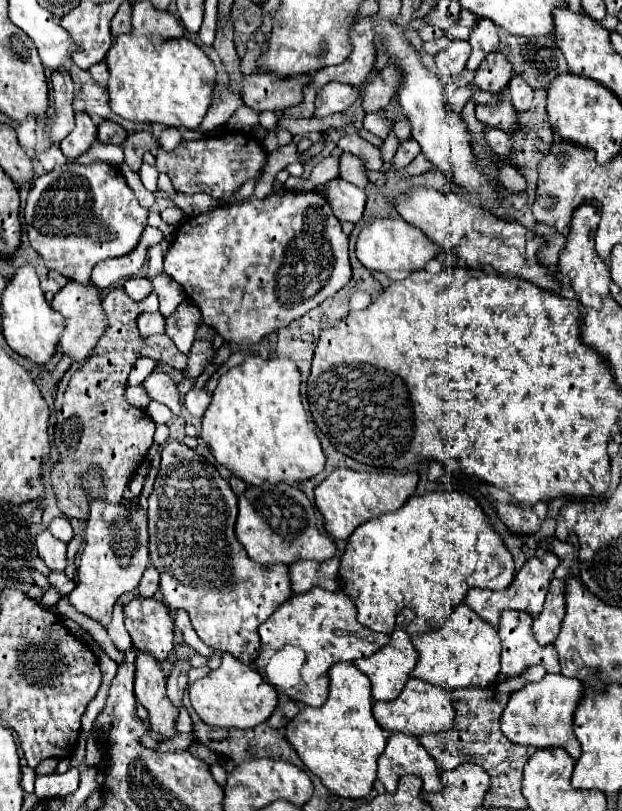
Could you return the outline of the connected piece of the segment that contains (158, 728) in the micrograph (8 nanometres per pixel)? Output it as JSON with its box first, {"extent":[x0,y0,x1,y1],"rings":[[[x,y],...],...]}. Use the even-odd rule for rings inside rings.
{"extent":[134,652,178,740],"rings":[[[138,652],[134,688],[136,700],[148,710],[150,730],[156,732],[162,740],[178,736],[178,708],[166,694],[166,676],[162,674],[160,664],[154,660],[154,656],[148,656],[146,652]]]}

